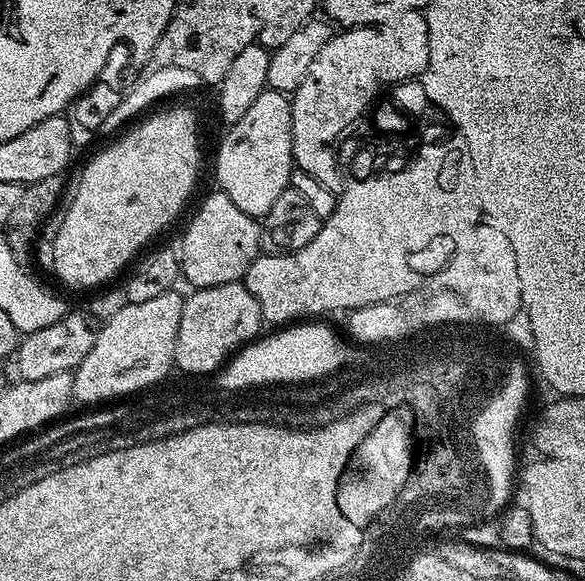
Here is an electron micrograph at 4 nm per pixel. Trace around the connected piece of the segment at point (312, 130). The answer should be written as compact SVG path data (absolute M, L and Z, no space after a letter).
M352 27L331 34L329 39L316 53L316 61L312 61L312 69L304 77L302 84L292 93L292 153L297 167L304 173L312 173L324 189L328 189L335 197L342 194L344 171L338 168L338 159L334 156L334 142L349 132L354 115L366 107L366 99L374 95L374 87L378 87L378 79L386 83L386 79L402 79L402 75L414 75L422 63L426 63L426 35L422 31L398 31L398 35L382 35L375 27Z

